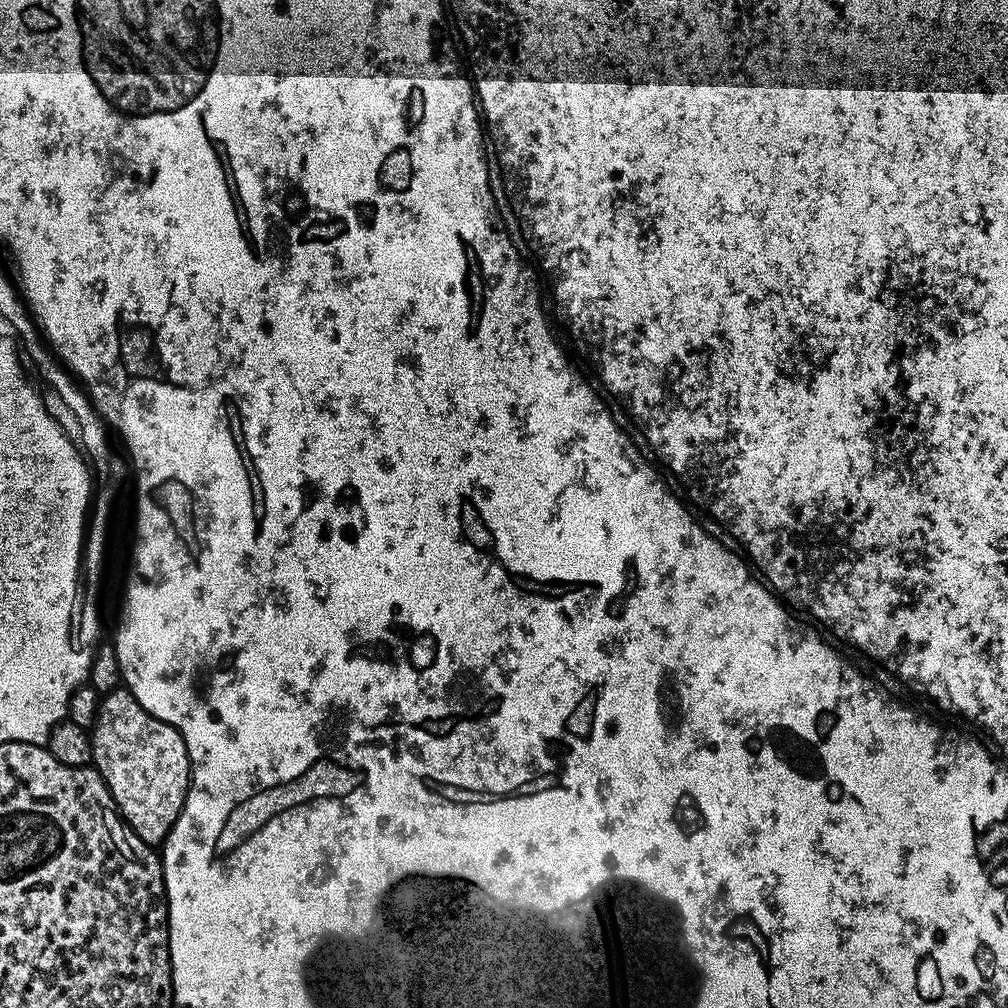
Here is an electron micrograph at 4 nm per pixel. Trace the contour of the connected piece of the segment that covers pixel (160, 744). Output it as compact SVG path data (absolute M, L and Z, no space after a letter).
M121 686L101 699L98 718L90 730L90 735L92 764L106 782L112 801L116 804L116 811L132 832L142 838L142 842L153 846L163 845L186 802L188 785L192 778L192 763L188 760L183 734L174 726L154 718L154 714L147 712L132 692Z

